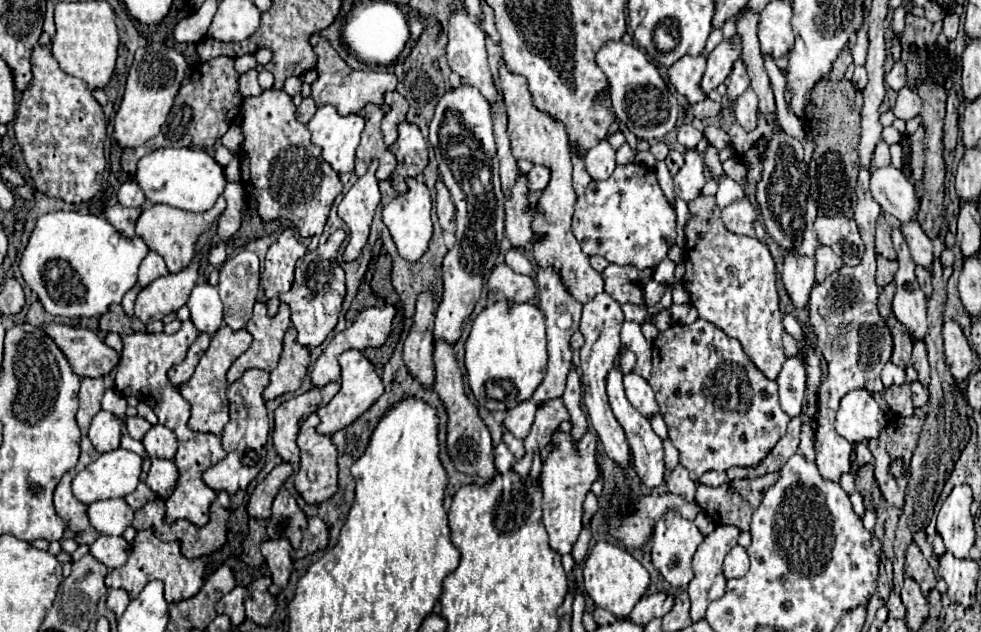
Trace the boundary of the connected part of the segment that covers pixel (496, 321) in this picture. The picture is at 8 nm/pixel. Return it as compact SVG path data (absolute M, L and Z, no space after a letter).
M500 300L494 304L488 304L474 320L470 336L466 340L466 372L468 372L468 384L478 400L480 406L486 406L488 410L508 410L516 404L528 400L534 390L544 380L544 372L548 366L548 352L546 352L546 324L544 324L544 312L540 312L540 306L532 302L508 302Z

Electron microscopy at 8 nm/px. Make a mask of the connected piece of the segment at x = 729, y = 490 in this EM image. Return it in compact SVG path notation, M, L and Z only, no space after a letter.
M766 474L754 480L734 480L718 488L700 484L696 500L714 524L732 524L740 532L748 532L752 512L760 506L764 492L776 484L778 478L778 474Z

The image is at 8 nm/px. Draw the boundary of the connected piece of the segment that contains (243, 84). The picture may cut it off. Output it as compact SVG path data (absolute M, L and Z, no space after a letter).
M250 70L246 74L240 74L238 86L240 86L240 94L244 98L248 98L248 96L260 96L260 92L262 92L262 88L258 84L258 72L256 70Z

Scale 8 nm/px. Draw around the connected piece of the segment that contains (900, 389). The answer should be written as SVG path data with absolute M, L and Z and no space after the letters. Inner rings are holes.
M902 384L902 386L890 386L884 390L884 400L890 406L890 410L898 416L912 416L914 406L910 400L910 386Z

